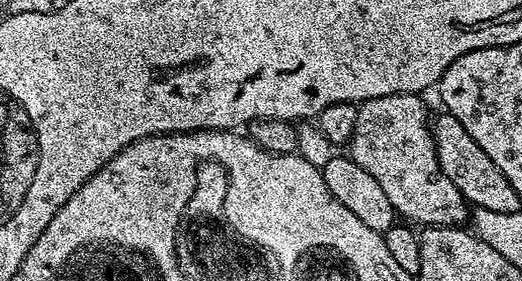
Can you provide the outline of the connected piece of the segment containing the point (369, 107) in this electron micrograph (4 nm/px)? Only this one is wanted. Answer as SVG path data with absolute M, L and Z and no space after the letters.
M395 93L382 99L363 102L358 108L358 123L354 127L354 135L348 140L346 153L354 159L354 163L358 163L358 167L362 167L382 186L382 191L386 191L390 203L405 222L415 223L420 227L460 227L469 220L470 206L458 191L458 187L454 187L454 183L440 170L436 141L432 138L432 125L430 117L428 121L428 109L424 106L424 99L419 93Z

